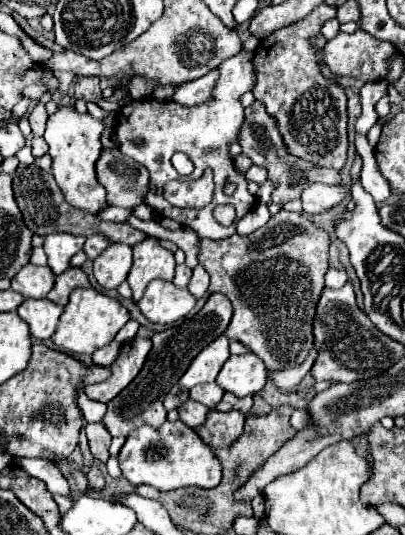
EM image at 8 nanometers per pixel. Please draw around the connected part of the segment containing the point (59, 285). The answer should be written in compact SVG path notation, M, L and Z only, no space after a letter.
M68 268L68 270L62 272L60 276L56 276L56 284L54 284L54 288L50 290L48 298L50 298L52 302L64 306L64 304L68 302L70 292L72 292L74 288L78 288L78 286L82 286L82 288L84 288L84 286L90 286L88 276L84 274L82 268Z

